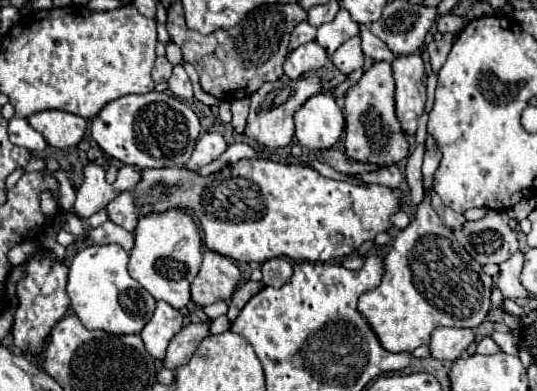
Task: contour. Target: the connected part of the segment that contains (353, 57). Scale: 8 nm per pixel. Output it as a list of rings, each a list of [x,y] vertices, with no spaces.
[[[352,37],[344,41],[344,45],[340,45],[340,49],[336,49],[336,53],[330,55],[330,61],[344,75],[350,75],[352,71],[362,69],[364,53],[360,49],[360,37]]]

